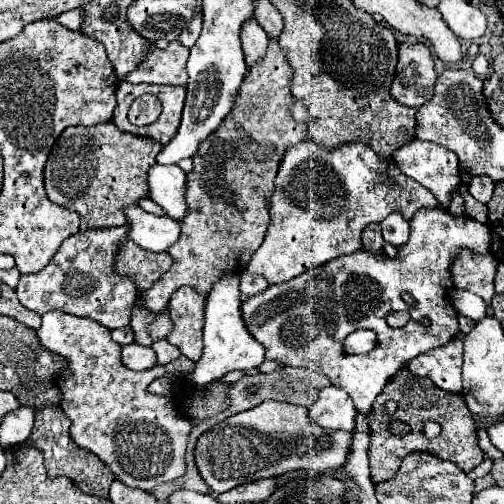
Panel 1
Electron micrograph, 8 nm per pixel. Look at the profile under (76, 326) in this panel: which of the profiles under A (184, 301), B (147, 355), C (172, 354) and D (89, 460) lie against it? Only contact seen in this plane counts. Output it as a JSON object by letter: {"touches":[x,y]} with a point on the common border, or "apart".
{"A":{"touches":[189,358]},"B":{"touches":[128,367]},"C":{"touches":[170,362]},"D":{"touches":[85,447]}}

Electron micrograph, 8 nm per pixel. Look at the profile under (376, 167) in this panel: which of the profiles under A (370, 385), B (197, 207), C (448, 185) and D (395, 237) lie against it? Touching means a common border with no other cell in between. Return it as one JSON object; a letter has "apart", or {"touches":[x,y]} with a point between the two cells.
{"A":{"touches":[315,267]},"B":{"touches":[270,200]},"C":{"touches":[415,180]},"D":{"touches":[393,211]}}

